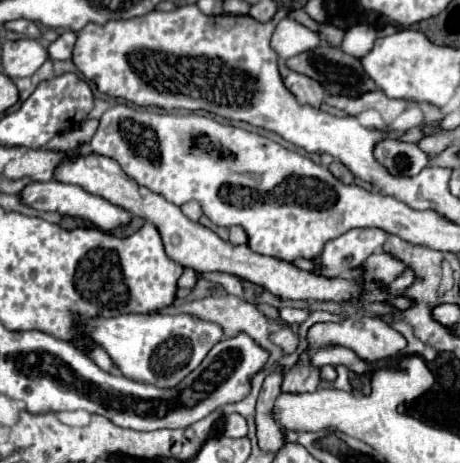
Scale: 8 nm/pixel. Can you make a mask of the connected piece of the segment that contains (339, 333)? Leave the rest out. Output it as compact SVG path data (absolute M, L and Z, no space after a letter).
M345 318L343 322L329 322L329 324L315 324L309 330L309 344L311 348L319 348L319 346L345 346L351 348L353 352L357 352L361 358L365 358L367 362L383 362L383 360L393 360L399 358L403 348L407 346L407 340L403 338L403 334L399 334L393 326L389 326L387 322L379 320L379 318Z

